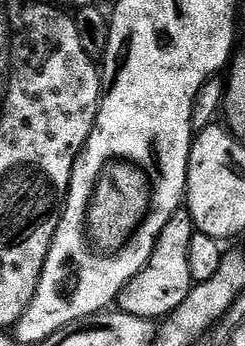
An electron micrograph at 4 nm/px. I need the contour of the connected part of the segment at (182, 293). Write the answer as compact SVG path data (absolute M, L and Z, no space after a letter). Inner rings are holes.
M179 211L172 215L168 227L160 231L160 239L148 263L120 291L116 305L121 312L158 321L169 317L180 303L184 303L184 299L188 299L188 291L195 284L192 270L188 268L188 247L192 247L195 232L189 212Z

